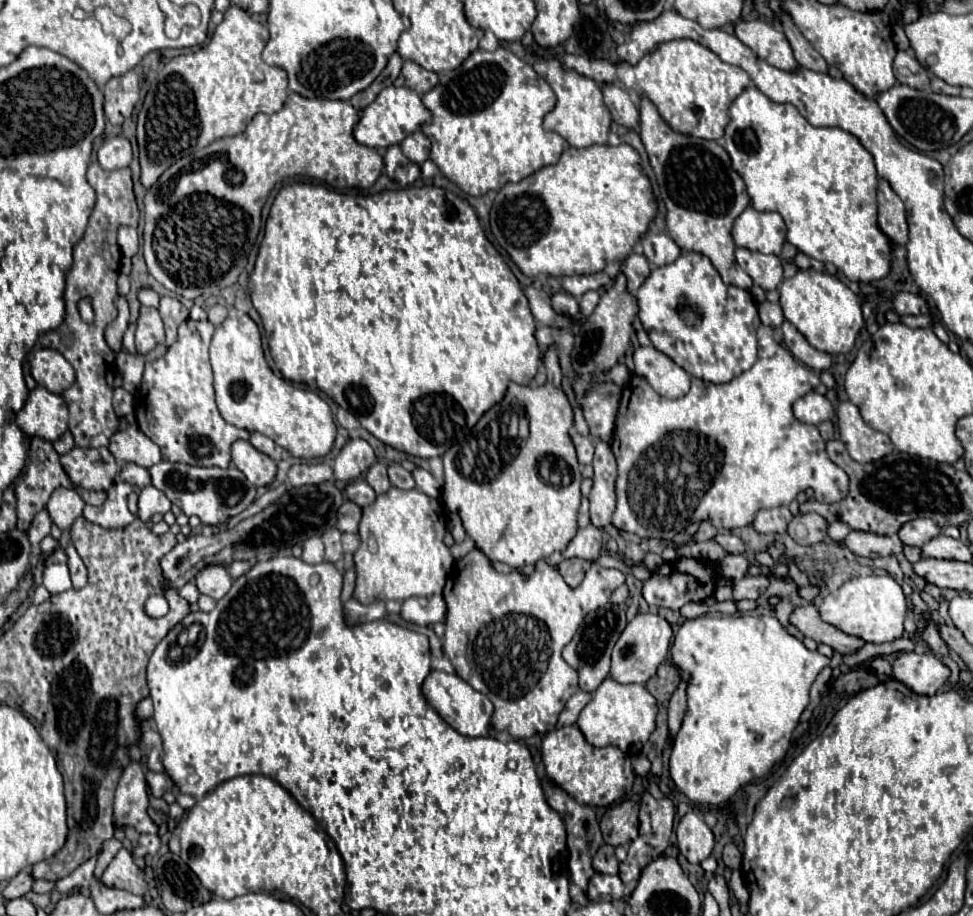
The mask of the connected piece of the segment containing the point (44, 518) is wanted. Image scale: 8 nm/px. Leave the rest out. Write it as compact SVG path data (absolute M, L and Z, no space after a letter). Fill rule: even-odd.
M43 510L43 512L39 512L39 514L33 518L33 522L31 522L29 530L27 530L27 536L29 536L29 540L31 540L31 546L33 546L33 554L35 554L35 556L41 554L39 542L49 534L49 530L51 530L51 518L49 518L49 514Z

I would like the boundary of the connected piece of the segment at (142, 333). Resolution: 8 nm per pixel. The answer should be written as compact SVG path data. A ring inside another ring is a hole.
M141 306L139 318L137 318L137 330L135 330L135 348L139 354L151 352L157 344L165 342L165 330L163 320L157 312L157 308Z

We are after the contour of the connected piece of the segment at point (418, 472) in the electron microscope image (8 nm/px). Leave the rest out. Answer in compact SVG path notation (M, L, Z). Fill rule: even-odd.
M415 468L413 470L413 478L415 478L415 484L421 492L425 492L427 496L431 498L439 498L439 490L441 490L441 484L423 468Z

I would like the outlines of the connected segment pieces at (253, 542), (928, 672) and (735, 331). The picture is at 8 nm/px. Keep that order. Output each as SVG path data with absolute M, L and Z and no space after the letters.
M333 482L293 488L291 492L285 492L277 502L273 502L259 514L239 522L231 530L215 532L211 536L195 534L195 536L189 536L183 544L177 544L159 562L163 568L163 576L171 582L173 588L181 588L211 564L219 564L227 568L233 560L253 560L259 554L259 542L261 542L261 552L267 554L267 552L279 552L281 548L291 548L295 544L301 544L309 536L321 536L329 528L335 528L337 510L343 504L343 500L345 500L343 492Z
M901 652L893 662L893 678L917 694L933 696L949 678L949 668L933 654Z
M683 252L675 262L655 268L637 292L637 316L653 342L687 374L705 382L729 382L757 360L757 304L747 290L727 286L711 260Z

